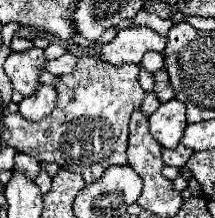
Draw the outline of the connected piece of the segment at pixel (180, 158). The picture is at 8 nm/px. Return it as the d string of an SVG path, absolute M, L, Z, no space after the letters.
M180 144L178 148L174 148L174 150L168 150L168 148L162 150L162 160L164 160L166 166L182 168L182 166L188 162L190 156L192 156L192 150L188 150L188 148L182 146L182 144Z

